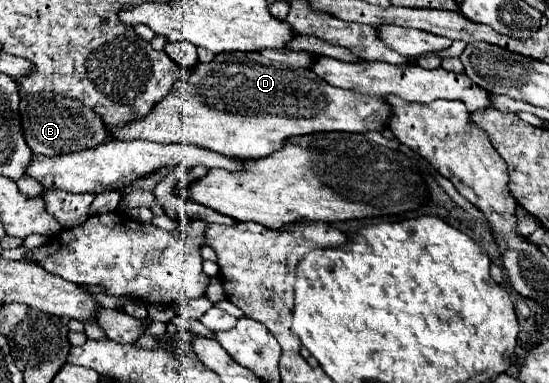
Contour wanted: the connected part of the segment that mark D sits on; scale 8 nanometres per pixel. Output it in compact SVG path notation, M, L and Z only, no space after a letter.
M218 53L210 63L198 63L186 77L178 79L170 93L158 101L146 117L128 121L124 127L106 127L108 139L130 141L146 139L154 143L190 143L202 149L238 159L260 159L282 147L282 141L292 135L308 135L318 131L378 131L386 127L390 107L382 97L360 95L328 85L310 69L294 69L274 63L260 53Z

